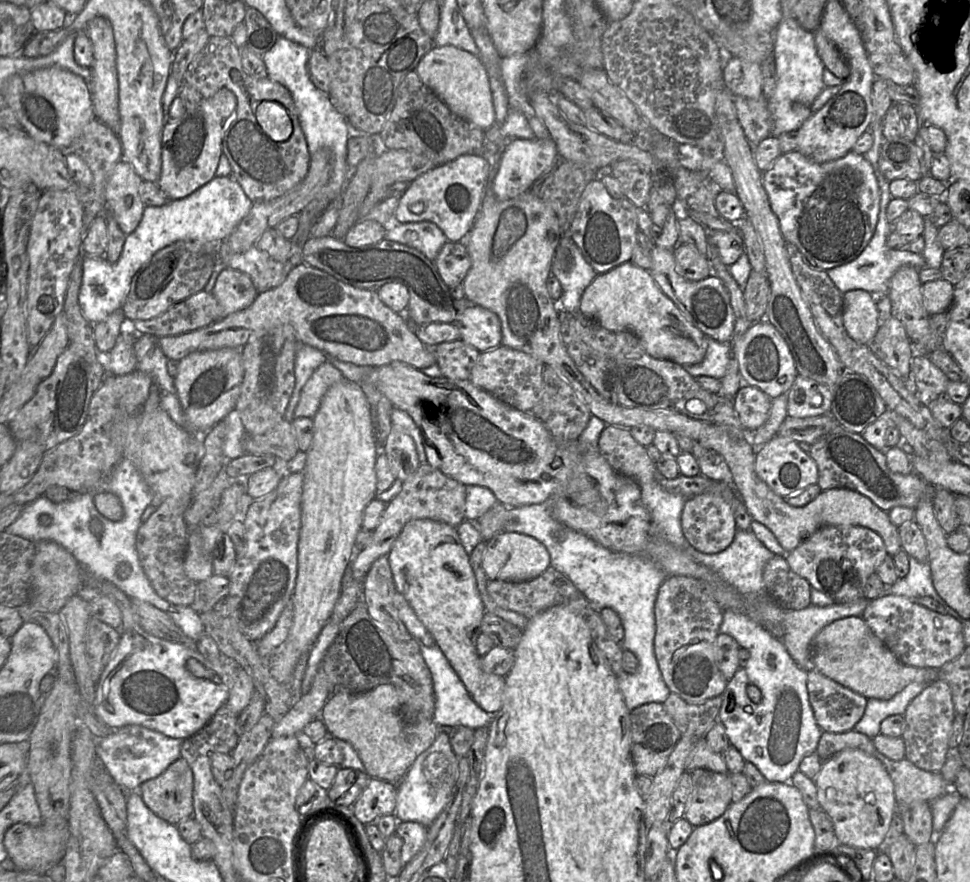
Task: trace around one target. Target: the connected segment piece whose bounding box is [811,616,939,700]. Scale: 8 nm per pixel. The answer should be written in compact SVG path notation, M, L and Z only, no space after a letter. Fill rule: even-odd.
M849 616L825 626L811 642L813 670L844 687L864 696L880 700L890 699L912 682L931 683L938 678L938 669L912 667L901 663L886 645L872 632L862 616Z

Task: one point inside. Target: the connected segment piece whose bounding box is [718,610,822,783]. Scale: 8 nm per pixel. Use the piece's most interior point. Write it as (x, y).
(775, 734)

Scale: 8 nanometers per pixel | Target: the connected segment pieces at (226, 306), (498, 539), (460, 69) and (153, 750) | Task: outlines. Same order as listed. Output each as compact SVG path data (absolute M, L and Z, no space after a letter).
M230 267L222 269L211 293L222 309L222 318L246 309L258 295L250 276Z
M501 532L487 541L481 566L490 580L523 582L538 577L550 564L547 548L537 539L517 532Z
M434 46L421 58L415 71L421 81L458 117L483 131L494 123L495 111L489 76L479 57L455 46Z
M137 724L114 729L106 737L97 739L99 764L126 792L136 791L144 782L161 775L181 757L183 742L183 739L175 739Z

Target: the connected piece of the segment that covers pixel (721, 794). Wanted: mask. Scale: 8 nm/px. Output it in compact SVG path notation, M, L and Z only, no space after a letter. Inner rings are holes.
M706 769L690 772L690 792L683 818L694 828L716 820L731 804L728 774Z

